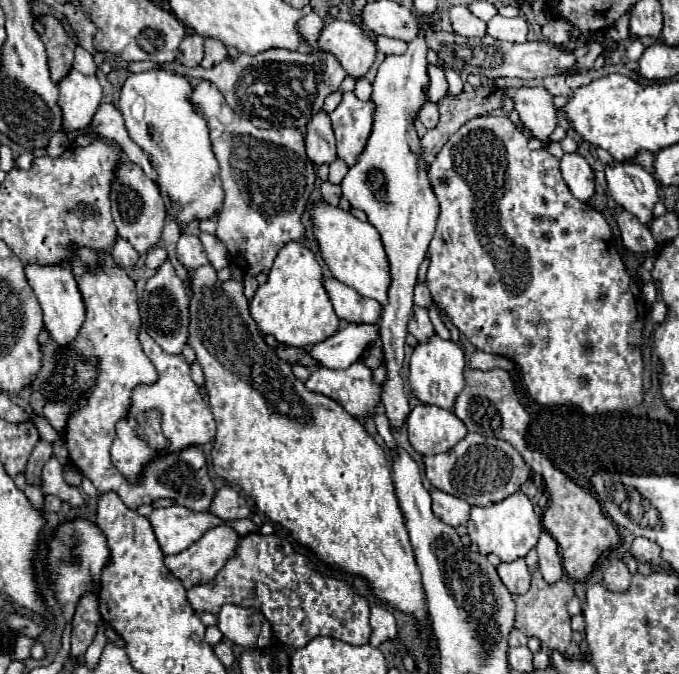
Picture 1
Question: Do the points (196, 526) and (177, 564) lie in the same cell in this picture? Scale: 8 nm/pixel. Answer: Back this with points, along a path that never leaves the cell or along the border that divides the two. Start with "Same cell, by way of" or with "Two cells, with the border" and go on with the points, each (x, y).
Two cells, with the border (166, 556), (176, 555), (181, 553), (181, 551), (185, 551), (193, 543), (199, 541), (209, 529), (219, 525), (228, 525), (240, 536)

